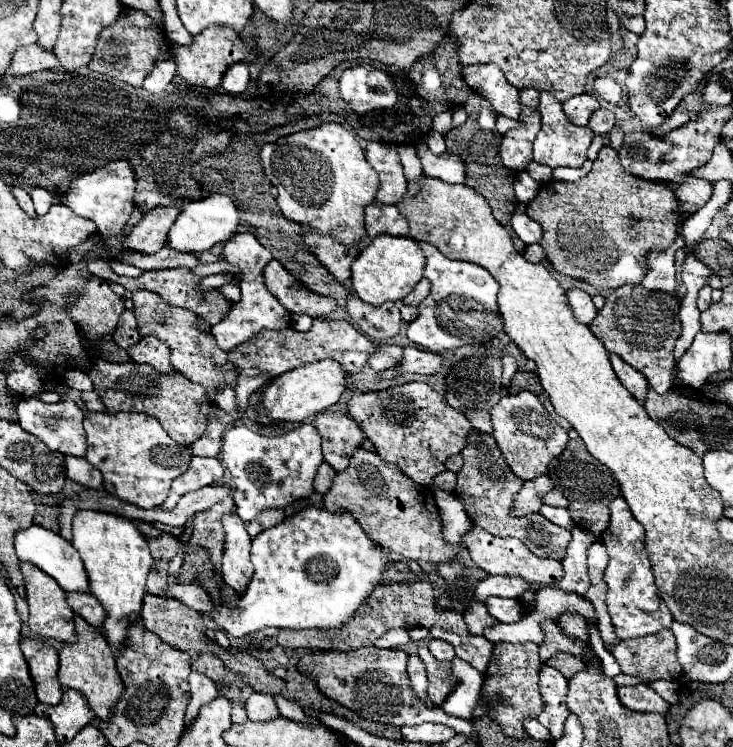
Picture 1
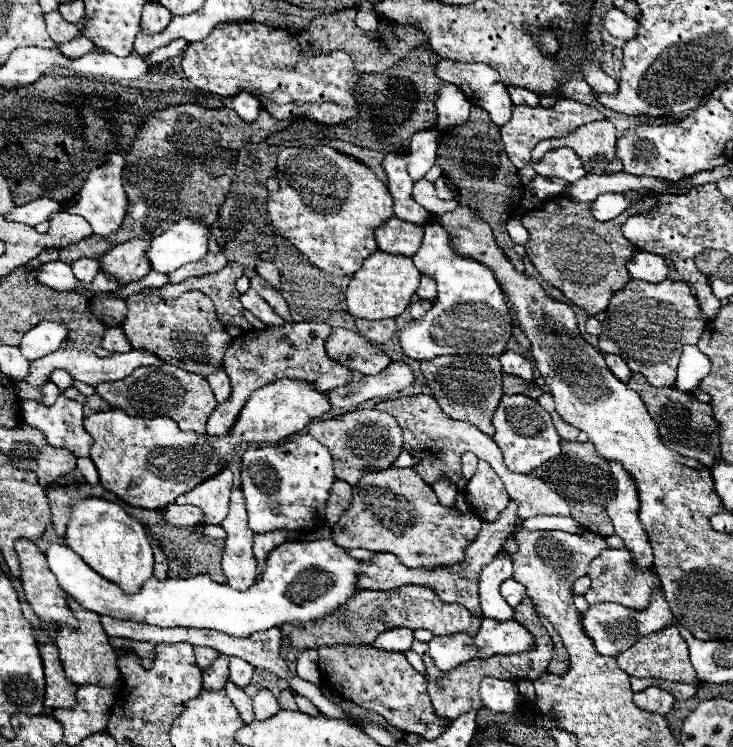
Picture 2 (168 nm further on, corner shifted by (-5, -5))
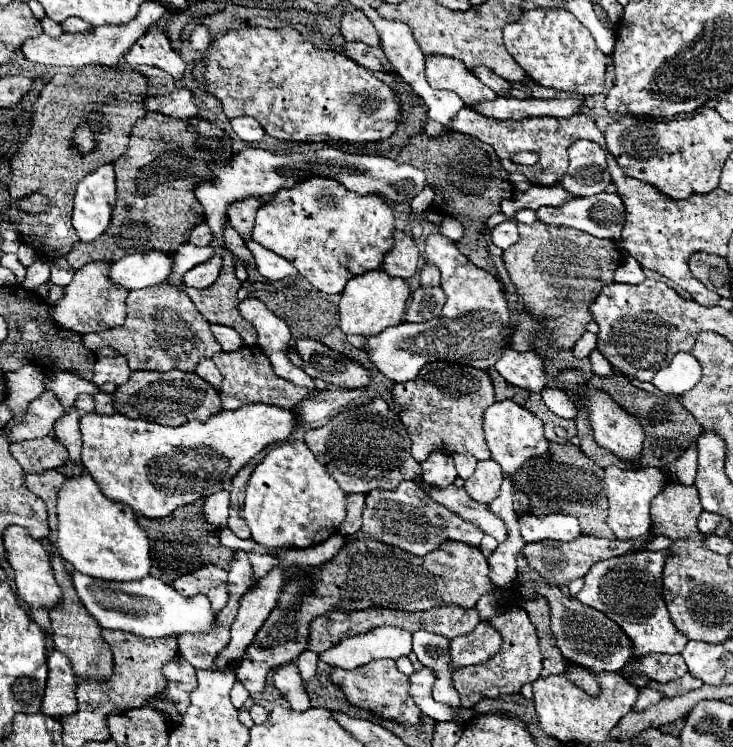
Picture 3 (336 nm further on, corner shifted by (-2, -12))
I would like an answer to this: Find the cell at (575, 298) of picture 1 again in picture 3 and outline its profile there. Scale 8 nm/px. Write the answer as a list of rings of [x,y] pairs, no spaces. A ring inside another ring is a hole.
[[[584,332],[582,334],[582,338],[576,342],[576,346],[574,346],[574,356],[578,358],[578,360],[582,360],[582,358],[588,358],[590,356],[590,352],[596,348],[596,334],[592,334],[592,332]]]

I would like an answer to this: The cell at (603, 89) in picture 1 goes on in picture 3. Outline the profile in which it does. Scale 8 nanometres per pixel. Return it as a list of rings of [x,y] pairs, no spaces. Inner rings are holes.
[[[534,8],[504,26],[504,46],[522,66],[528,78],[544,88],[574,92],[582,96],[600,94],[606,80],[606,56],[598,50],[590,30],[568,10]]]

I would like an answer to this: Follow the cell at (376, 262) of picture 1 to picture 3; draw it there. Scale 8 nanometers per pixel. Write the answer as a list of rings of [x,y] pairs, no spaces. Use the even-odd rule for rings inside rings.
[[[382,270],[354,276],[346,284],[340,306],[338,306],[342,332],[344,334],[360,334],[360,336],[368,338],[368,336],[378,336],[388,326],[400,324],[402,316],[406,312],[408,296],[410,296],[410,288],[408,288],[406,280],[386,276]]]

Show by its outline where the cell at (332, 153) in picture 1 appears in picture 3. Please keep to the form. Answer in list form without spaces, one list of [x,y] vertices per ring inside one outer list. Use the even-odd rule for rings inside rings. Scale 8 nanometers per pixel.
[[[314,178],[304,180],[302,184],[298,184],[298,188],[292,190],[284,188],[282,192],[276,192],[274,200],[266,202],[258,210],[252,240],[290,260],[300,272],[300,276],[304,276],[320,292],[342,294],[350,278],[370,270],[378,270],[382,266],[384,256],[394,248],[392,232],[394,232],[394,214],[382,198],[358,196],[356,192],[342,188],[342,184],[338,184],[336,180]]]

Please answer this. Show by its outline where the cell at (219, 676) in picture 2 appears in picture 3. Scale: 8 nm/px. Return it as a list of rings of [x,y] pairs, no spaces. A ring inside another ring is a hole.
[[[274,568],[264,580],[260,580],[258,588],[248,590],[242,596],[238,616],[232,624],[232,640],[216,658],[214,668],[222,668],[222,664],[234,664],[240,660],[242,652],[246,652],[246,646],[250,646],[256,632],[272,612],[282,592],[282,582],[284,572],[280,568]]]

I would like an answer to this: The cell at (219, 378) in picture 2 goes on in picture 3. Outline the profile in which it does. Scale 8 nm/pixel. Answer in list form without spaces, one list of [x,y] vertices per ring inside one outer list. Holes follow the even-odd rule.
[[[204,358],[204,360],[198,362],[196,374],[202,376],[206,382],[210,382],[210,384],[216,386],[216,388],[222,386],[222,374],[220,374],[220,370],[216,368],[216,364],[214,364],[212,360],[208,360],[208,358]]]

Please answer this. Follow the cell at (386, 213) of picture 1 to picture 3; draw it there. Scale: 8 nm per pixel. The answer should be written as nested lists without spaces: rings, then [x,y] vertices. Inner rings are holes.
[[[396,230],[394,232],[394,250],[386,254],[382,270],[388,276],[408,280],[418,270],[418,256],[420,256],[420,252],[418,252],[414,238]]]

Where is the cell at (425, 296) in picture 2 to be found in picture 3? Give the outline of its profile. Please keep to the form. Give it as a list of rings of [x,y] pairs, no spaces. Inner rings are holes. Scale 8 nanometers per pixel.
[[[426,264],[424,270],[420,272],[420,284],[438,286],[440,284],[440,270],[434,264]]]

